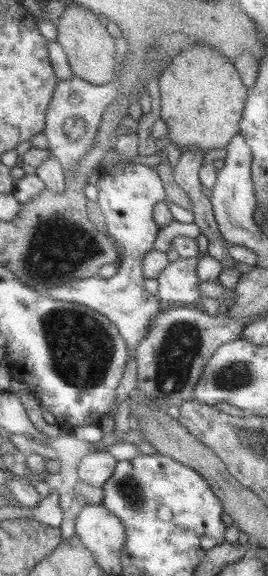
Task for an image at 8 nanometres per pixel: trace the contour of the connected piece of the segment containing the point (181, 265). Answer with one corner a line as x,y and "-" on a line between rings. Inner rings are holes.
177,258
167,264
156,277
158,290
155,296
158,301
168,305
184,305
186,303
199,303
199,280
195,275
197,258

